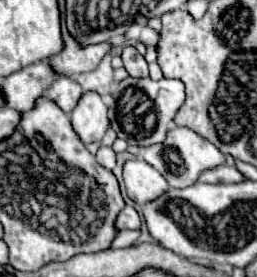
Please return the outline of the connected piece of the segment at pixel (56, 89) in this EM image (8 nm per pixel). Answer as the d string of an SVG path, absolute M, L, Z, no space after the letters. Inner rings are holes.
M59 76L59 78L47 88L47 92L45 92L45 96L51 98L51 100L53 100L63 112L67 112L67 114L77 106L81 94L83 94L81 86L79 86L73 78L69 78L69 76Z

